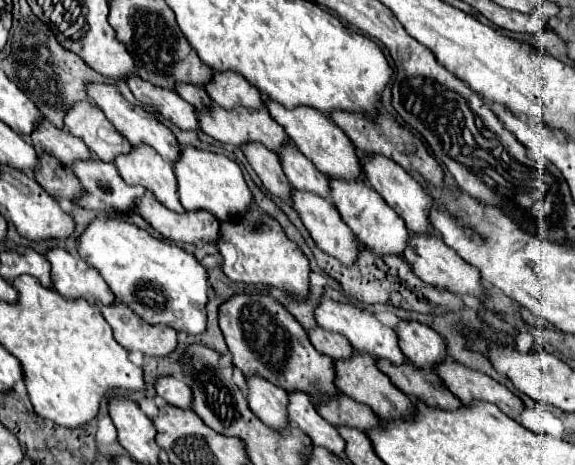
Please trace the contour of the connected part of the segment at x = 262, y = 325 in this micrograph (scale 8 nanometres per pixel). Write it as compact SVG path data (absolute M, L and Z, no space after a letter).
M237 294L237 296L231 296L219 308L219 328L225 336L229 352L233 354L233 364L245 376L261 376L261 378L273 382L275 386L285 388L287 392L293 392L293 390L307 392L309 398L315 398L315 402L323 400L323 398L333 398L333 394L339 392L333 386L333 380L335 380L333 360L327 358L325 354L319 354L313 348L313 344L307 338L305 328L273 296L265 296L265 294Z

